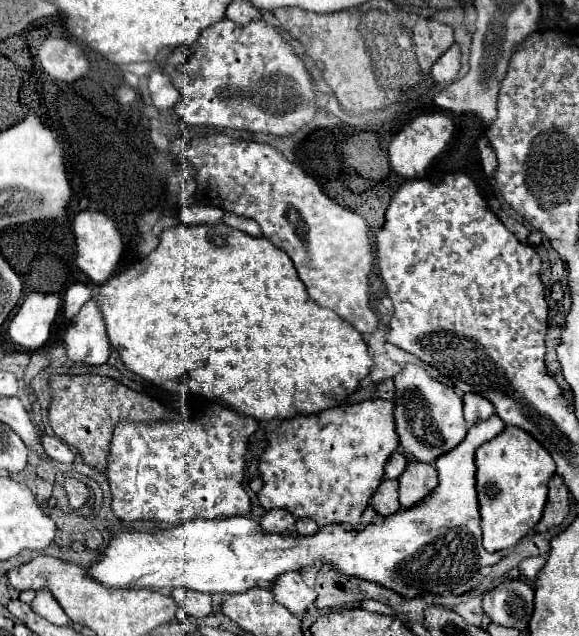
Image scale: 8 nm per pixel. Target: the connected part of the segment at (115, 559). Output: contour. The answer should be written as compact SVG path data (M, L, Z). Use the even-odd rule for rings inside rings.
M493 415L491 419L477 423L467 431L467 437L455 451L447 451L435 461L439 473L439 485L417 505L409 509L399 509L395 515L385 517L381 523L369 523L365 529L353 531L343 523L329 523L313 535L283 535L283 533L265 533L261 525L251 517L229 517L229 519L195 519L175 529L165 529L159 533L119 533L117 539L111 539L109 547L101 559L91 565L87 571L93 579L99 579L107 587L143 587L143 589L173 589L173 587L191 587L203 593L243 593L253 587L271 587L279 575L287 571L301 571L313 567L315 561L331 567L339 575L357 577L371 583L377 583L385 589L395 591L405 599L421 595L441 595L447 589L453 591L457 585L473 579L479 569L495 565L501 561L501 553L483 551L481 531L479 531L479 505L475 491L475 449L485 441L493 439L505 423Z

